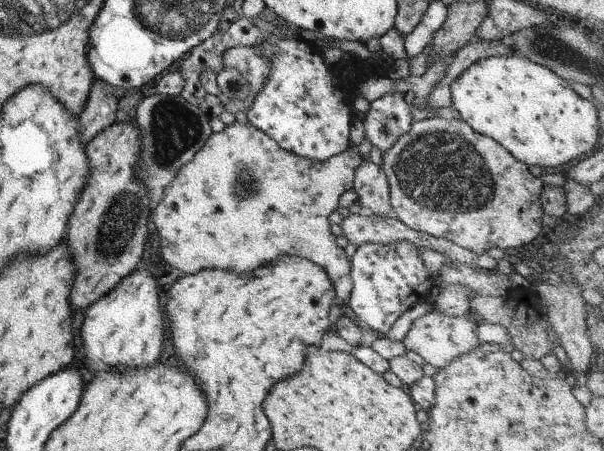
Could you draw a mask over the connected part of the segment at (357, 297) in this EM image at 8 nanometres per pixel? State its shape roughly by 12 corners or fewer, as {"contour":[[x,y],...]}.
{"contour":[[406,240],[359,245],[347,307],[382,336],[427,302],[431,273]]}

